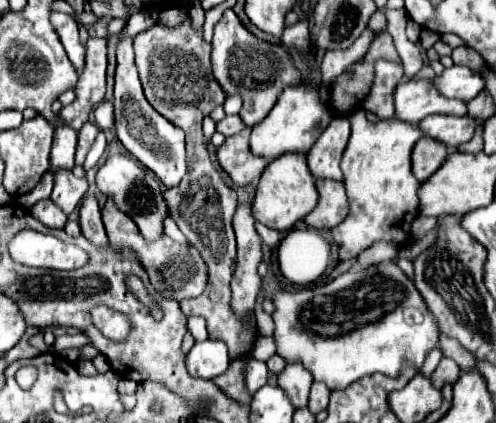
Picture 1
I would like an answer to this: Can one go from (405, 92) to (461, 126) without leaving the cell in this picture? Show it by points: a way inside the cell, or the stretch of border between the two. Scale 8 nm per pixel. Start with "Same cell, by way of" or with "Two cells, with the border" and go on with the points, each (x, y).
Two cells, with the border (418, 124), (420, 123), (420, 121), (422, 121), (422, 119), (425, 119), (427, 116), (433, 114), (451, 115), (458, 117), (463, 117), (467, 114)

